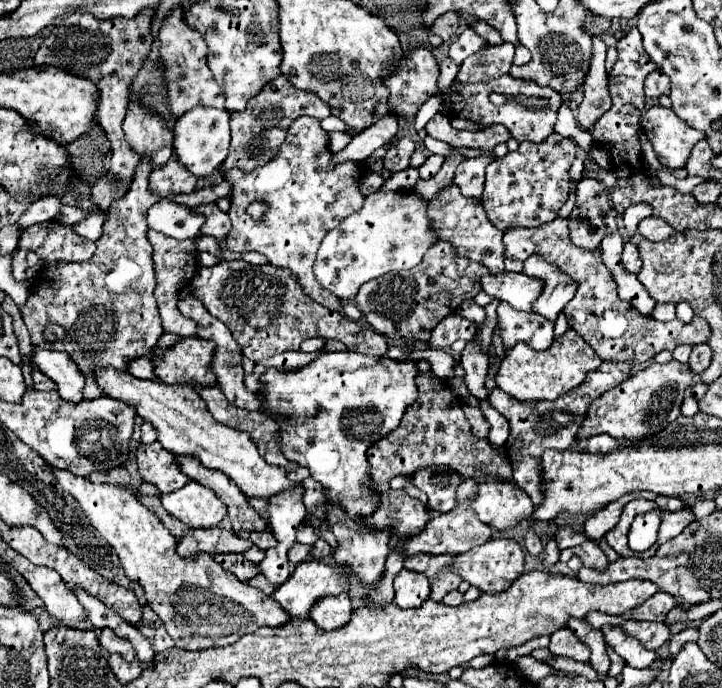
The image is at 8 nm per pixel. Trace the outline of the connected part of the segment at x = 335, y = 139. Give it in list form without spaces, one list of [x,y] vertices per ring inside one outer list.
[[[330,133],[330,149],[332,149],[334,153],[338,153],[338,151],[342,151],[352,139],[354,139],[354,137],[352,137],[350,133]]]

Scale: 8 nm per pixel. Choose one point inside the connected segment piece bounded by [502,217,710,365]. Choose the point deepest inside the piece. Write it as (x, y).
(613, 328)

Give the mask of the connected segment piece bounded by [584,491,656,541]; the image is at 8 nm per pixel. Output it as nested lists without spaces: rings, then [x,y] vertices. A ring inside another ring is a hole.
[[[642,491],[642,493],[626,495],[626,497],[618,499],[616,503],[610,503],[610,505],[604,507],[602,511],[596,511],[596,513],[584,523],[584,533],[586,533],[586,537],[590,537],[590,539],[594,539],[594,541],[600,541],[600,539],[604,537],[604,533],[610,531],[610,529],[618,523],[620,513],[622,513],[622,507],[624,507],[628,501],[636,499],[636,497],[640,497],[640,499],[656,499],[654,493]]]

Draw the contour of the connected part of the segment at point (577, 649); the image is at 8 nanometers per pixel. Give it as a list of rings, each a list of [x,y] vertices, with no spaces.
[[[568,627],[550,635],[548,649],[558,657],[570,657],[570,659],[582,661],[582,663],[590,661],[590,649]]]

